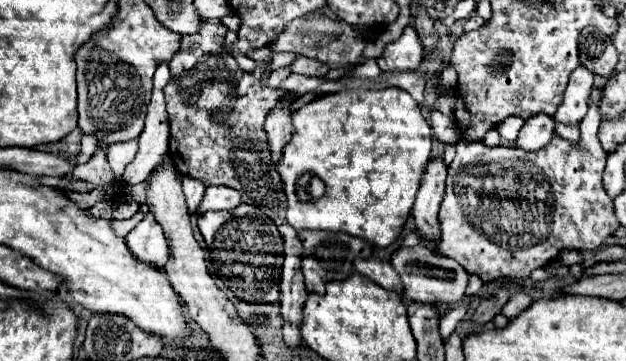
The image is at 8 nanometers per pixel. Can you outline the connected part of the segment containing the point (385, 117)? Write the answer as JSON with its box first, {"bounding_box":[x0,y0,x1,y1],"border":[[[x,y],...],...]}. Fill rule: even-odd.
{"bounding_box":[277,88,431,248],"border":[[[391,88],[391,90],[383,90],[383,92],[337,92],[335,96],[321,96],[319,100],[305,104],[297,112],[293,112],[291,120],[293,120],[293,136],[291,136],[289,144],[285,146],[285,152],[277,164],[277,172],[281,176],[283,190],[287,196],[287,222],[295,230],[345,232],[351,236],[359,236],[359,238],[363,238],[375,246],[381,246],[381,248],[389,246],[401,234],[401,228],[409,218],[417,190],[421,186],[421,176],[425,172],[425,166],[427,166],[429,154],[431,154],[431,126],[425,122],[419,104],[411,96],[407,96],[407,92],[399,92],[399,88]],[[315,178],[319,178],[325,184],[321,194],[313,192],[313,180]]]}

